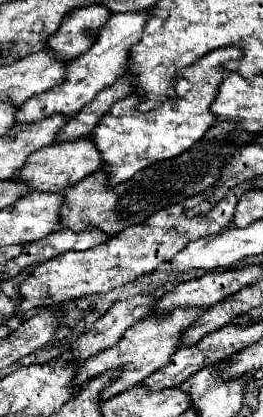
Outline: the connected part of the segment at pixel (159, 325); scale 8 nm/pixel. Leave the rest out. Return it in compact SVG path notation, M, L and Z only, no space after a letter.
M191 307L191 309L175 309L171 315L165 315L163 319L157 317L145 317L141 321L137 321L133 327L129 327L125 331L125 335L121 337L121 341L97 355L93 355L91 359L83 361L83 367L79 367L79 383L87 383L87 379L93 379L109 369L119 369L119 375L115 377L115 381L111 381L99 395L101 401L107 401L113 395L123 393L125 389L131 389L135 385L139 385L145 377L149 377L153 371L161 369L169 357L177 351L179 339L183 335L183 331L189 327L189 323L193 323L197 317L201 317L205 311L205 307Z

